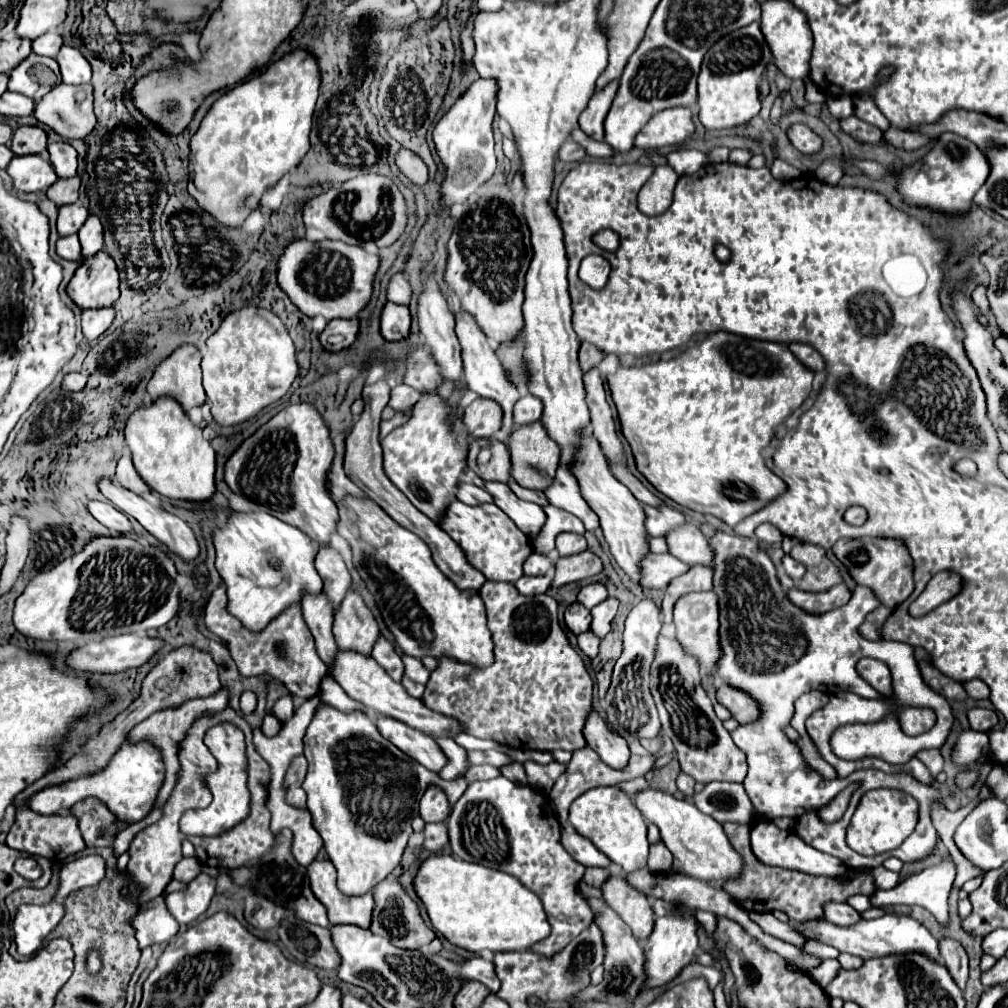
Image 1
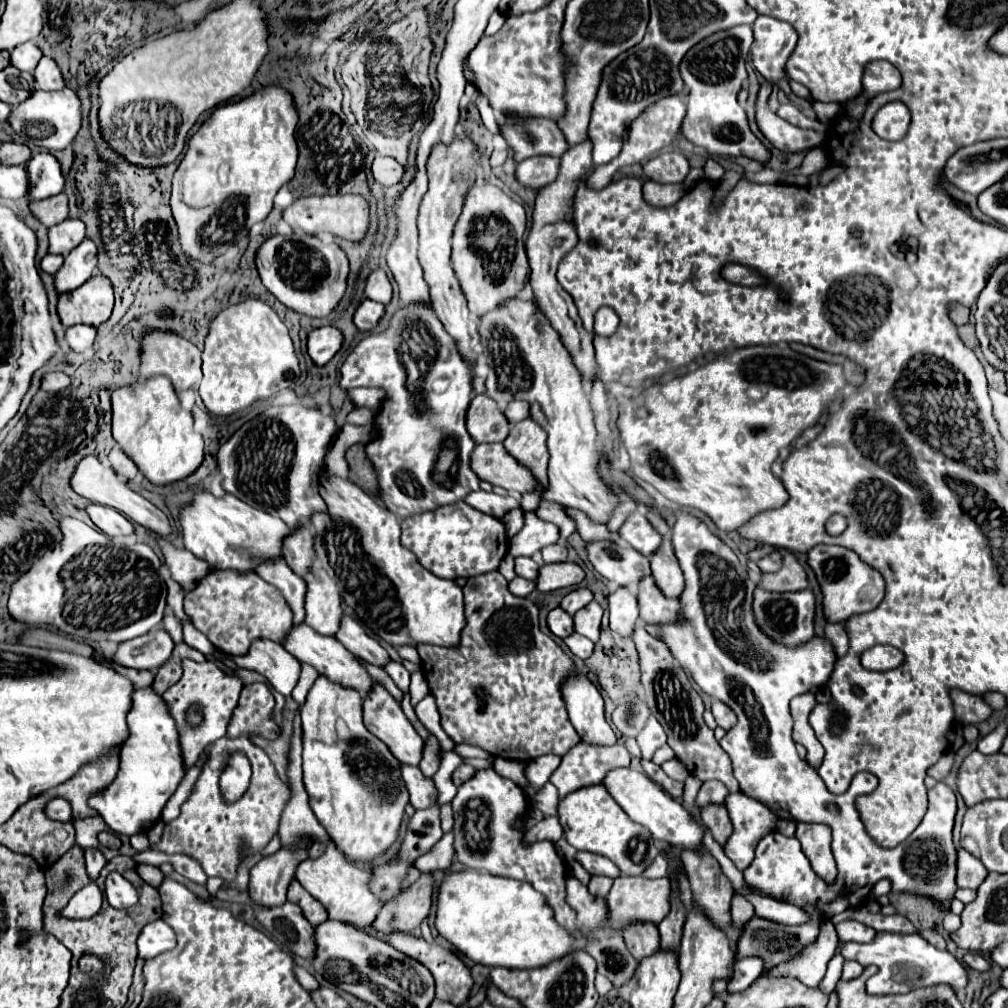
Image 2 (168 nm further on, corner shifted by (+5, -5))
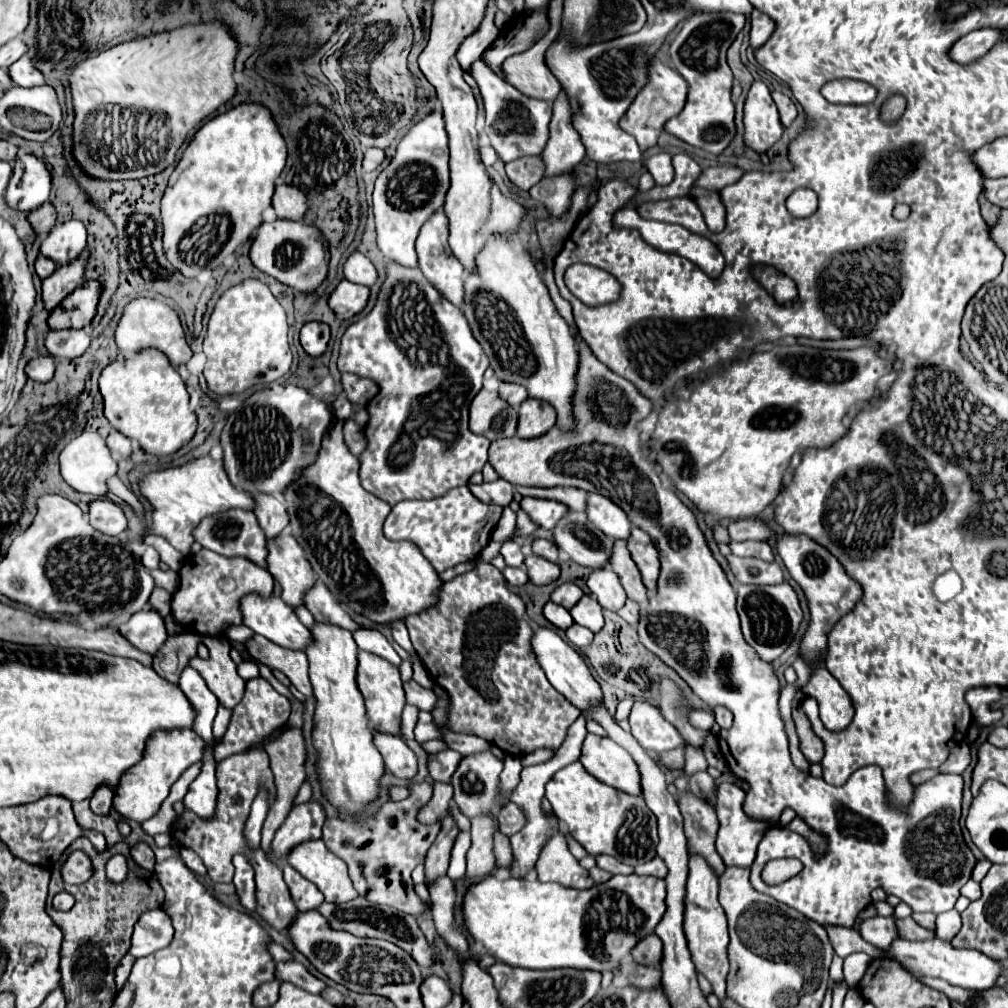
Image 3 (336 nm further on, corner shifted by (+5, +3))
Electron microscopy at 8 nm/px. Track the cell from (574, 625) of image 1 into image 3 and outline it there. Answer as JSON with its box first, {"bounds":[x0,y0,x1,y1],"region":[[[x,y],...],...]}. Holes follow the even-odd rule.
{"bounds":[543,602,573,630],"region":[[[547,602],[547,604],[545,604],[543,616],[545,616],[553,626],[557,626],[559,630],[567,630],[567,628],[573,624],[571,614],[569,614],[563,606],[559,606],[559,604],[555,604],[555,602]]]}

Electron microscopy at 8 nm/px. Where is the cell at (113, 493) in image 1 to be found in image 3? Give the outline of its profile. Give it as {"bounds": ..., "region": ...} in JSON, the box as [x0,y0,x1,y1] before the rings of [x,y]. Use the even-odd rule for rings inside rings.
{"bounds":[59,432,117,498],"region":[[[83,432],[77,440],[71,440],[65,446],[65,450],[61,452],[59,462],[61,462],[61,476],[71,488],[75,488],[77,492],[83,492],[83,494],[99,496],[99,498],[109,496],[107,480],[117,474],[117,462],[111,458],[109,448],[105,446],[105,440],[99,434]]]}

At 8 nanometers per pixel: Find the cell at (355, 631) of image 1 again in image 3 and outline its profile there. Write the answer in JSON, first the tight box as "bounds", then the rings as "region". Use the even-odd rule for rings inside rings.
{"bounds":[269,532,317,606],"region":[[[285,532],[281,540],[269,540],[269,572],[283,586],[283,600],[291,606],[305,606],[305,594],[317,582],[317,574],[311,568],[311,562],[305,556],[303,546]]]}

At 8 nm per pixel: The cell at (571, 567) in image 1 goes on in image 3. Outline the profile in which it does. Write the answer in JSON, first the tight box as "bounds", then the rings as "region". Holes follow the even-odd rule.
{"bounds":[525,556,561,584],"region":[[[527,556],[525,558],[525,566],[527,566],[527,574],[529,574],[529,580],[533,584],[551,584],[555,582],[559,576],[561,576],[561,566],[555,564],[555,562],[549,562],[545,558],[539,558],[539,556]]]}

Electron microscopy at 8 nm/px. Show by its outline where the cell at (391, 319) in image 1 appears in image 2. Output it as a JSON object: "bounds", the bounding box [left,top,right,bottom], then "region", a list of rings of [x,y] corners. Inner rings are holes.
{"bounds":[353,298,383,332],"region":[[[365,298],[357,306],[357,310],[353,314],[353,322],[355,322],[355,326],[359,330],[367,332],[367,330],[373,330],[377,326],[377,322],[381,320],[381,316],[383,316],[383,304]]]}

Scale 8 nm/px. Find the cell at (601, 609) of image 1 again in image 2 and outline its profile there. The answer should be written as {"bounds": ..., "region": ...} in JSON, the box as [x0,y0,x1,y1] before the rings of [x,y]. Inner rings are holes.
{"bounds":[573,600,603,642],"region":[[[593,600],[589,602],[585,608],[577,610],[573,614],[573,624],[575,624],[575,632],[589,638],[591,642],[599,640],[599,626],[601,626],[601,616],[603,616],[603,608]]]}

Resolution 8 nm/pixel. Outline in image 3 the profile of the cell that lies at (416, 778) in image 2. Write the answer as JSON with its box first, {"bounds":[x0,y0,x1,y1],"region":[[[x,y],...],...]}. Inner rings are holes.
{"bounds":[375,732,417,782],"region":[[[375,732],[375,740],[377,740],[379,752],[383,754],[387,770],[397,778],[411,782],[417,776],[415,752],[397,736],[385,736],[381,732]]]}

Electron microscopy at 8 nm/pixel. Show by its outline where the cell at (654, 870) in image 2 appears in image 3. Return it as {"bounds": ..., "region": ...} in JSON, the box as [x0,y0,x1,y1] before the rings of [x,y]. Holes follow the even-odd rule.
{"bounds":[635,856,667,878],"region":[[[655,856],[653,860],[649,860],[649,862],[645,862],[645,864],[641,864],[641,866],[635,868],[635,874],[657,876],[657,878],[663,878],[665,872],[667,872],[667,866],[665,866],[665,862],[659,856]]]}

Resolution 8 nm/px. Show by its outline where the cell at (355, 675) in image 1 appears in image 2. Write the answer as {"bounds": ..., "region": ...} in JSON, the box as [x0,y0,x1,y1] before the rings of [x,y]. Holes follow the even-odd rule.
{"bounds":[281,624,373,696],"region":[[[293,624],[293,628],[285,634],[285,640],[281,640],[281,646],[289,654],[293,654],[297,660],[313,666],[319,674],[327,676],[329,680],[359,690],[361,696],[365,696],[373,684],[373,678],[367,674],[367,670],[353,658],[353,654],[339,640],[329,638],[329,636],[321,636],[321,634],[313,632],[313,628],[309,628],[307,624]]]}

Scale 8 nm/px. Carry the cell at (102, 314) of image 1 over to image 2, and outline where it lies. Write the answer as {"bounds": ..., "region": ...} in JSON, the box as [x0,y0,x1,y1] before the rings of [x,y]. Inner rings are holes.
{"bounds":[65,324,97,352],"region":[[[85,324],[71,326],[65,332],[65,340],[73,352],[85,352],[87,348],[91,348],[95,342],[95,336],[97,336],[97,330],[93,326],[85,326]]]}

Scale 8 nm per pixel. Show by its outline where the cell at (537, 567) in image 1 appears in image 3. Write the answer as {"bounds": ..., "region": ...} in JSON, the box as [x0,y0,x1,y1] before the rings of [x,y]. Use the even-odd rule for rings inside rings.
{"bounds":[501,542,525,568],"region":[[[505,542],[505,544],[501,546],[501,554],[503,554],[507,566],[519,566],[519,568],[523,568],[525,556],[523,556],[521,546],[519,546],[517,542]]]}

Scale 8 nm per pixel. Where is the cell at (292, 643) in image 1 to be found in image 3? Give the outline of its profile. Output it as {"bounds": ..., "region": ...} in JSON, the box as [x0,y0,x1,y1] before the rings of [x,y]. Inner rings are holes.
{"bounds":[171,550,275,638],"region":[[[201,550],[197,554],[185,556],[181,570],[181,586],[173,594],[171,608],[175,620],[191,634],[207,634],[213,638],[219,638],[225,634],[229,626],[239,626],[243,624],[243,614],[241,614],[241,598],[247,594],[259,594],[259,596],[273,596],[275,590],[275,580],[269,572],[263,568],[257,568],[249,560],[241,558],[227,558],[221,556],[213,550]]]}

